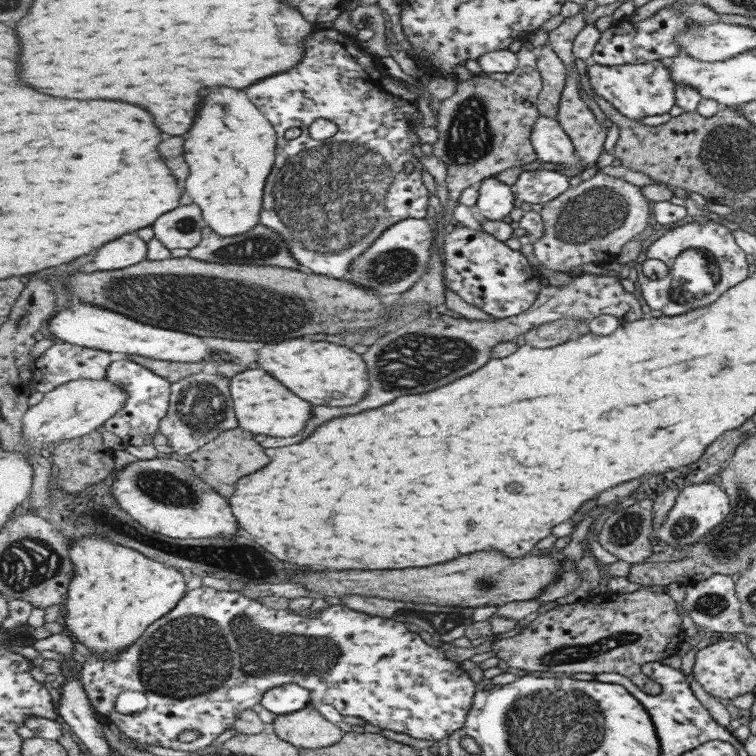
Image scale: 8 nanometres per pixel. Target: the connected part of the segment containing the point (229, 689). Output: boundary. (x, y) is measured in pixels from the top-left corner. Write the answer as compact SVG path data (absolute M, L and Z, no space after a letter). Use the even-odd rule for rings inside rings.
M195 586L189 589L186 597L169 614L154 622L153 625L148 626L143 636L134 645L128 646L124 652L120 652L116 656L110 656L110 658L90 654L80 670L83 688L87 692L90 704L96 708L96 712L114 723L121 735L125 735L135 742L187 752L199 752L209 747L211 742L215 742L223 732L231 730L235 726L235 720L239 718L239 714L245 712L245 710L255 710L257 705L262 704L262 700L269 690L287 684L297 684L309 690L313 703L331 704L335 709L339 710L342 716L357 717L363 719L366 723L379 727L381 730L391 730L419 740L443 740L443 738L448 738L449 735L453 735L466 726L467 718L474 705L475 694L479 692L479 689L477 684L474 684L473 680L469 678L469 674L460 667L460 664L449 660L439 647L427 644L418 633L411 632L403 622L399 622L396 618L389 619L379 615L365 614L363 611L353 610L343 604L330 605L319 611L319 617L311 618L308 614L301 616L301 614L292 612L288 608L278 610L267 608L261 602L257 602L257 599L247 597L239 591L219 591L215 590L215 588ZM127 691L144 693L148 700L146 709L138 714L121 714L121 712L117 712L115 702L117 702L119 694ZM185 730L199 731L201 736L194 741L179 744L177 736L181 732L185 732Z

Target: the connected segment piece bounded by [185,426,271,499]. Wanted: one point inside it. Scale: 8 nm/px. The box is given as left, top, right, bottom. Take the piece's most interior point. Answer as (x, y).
(234, 454)

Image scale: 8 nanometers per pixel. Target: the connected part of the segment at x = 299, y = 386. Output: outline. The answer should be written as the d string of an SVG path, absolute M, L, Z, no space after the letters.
M289 340L281 344L267 344L267 348L259 350L259 368L269 374L275 374L293 394L313 404L313 406L351 406L363 400L371 388L369 372L362 354L353 352L352 348L331 344L327 340L311 342L311 340Z

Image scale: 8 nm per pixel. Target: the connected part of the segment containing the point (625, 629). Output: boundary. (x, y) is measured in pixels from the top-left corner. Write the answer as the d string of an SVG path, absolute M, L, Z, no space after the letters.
M639 587L639 590L633 591L632 593L618 594L618 597L614 601L607 601L599 604L597 604L597 602L589 602L589 604L587 603L587 607L579 603L579 601L566 605L558 605L554 609L538 615L535 620L531 621L530 624L525 626L517 635L505 639L496 637L493 641L491 649L495 652L495 655L499 659L504 660L513 668L519 668L525 671L538 670L539 672L566 672L568 674L575 672L587 672L594 675L606 672L617 672L631 679L631 681L635 684L635 687L637 687L638 690L641 690L644 694L656 696L659 692L661 692L661 687L655 683L655 681L652 681L651 678L647 678L642 675L641 666L647 664L648 662L660 661L663 658L667 658L667 656L675 654L675 640L681 640L681 638L679 638L679 634L681 634L681 638L683 638L683 632L681 632L681 618L677 616L675 601L673 601L663 591L654 591L649 587Z

